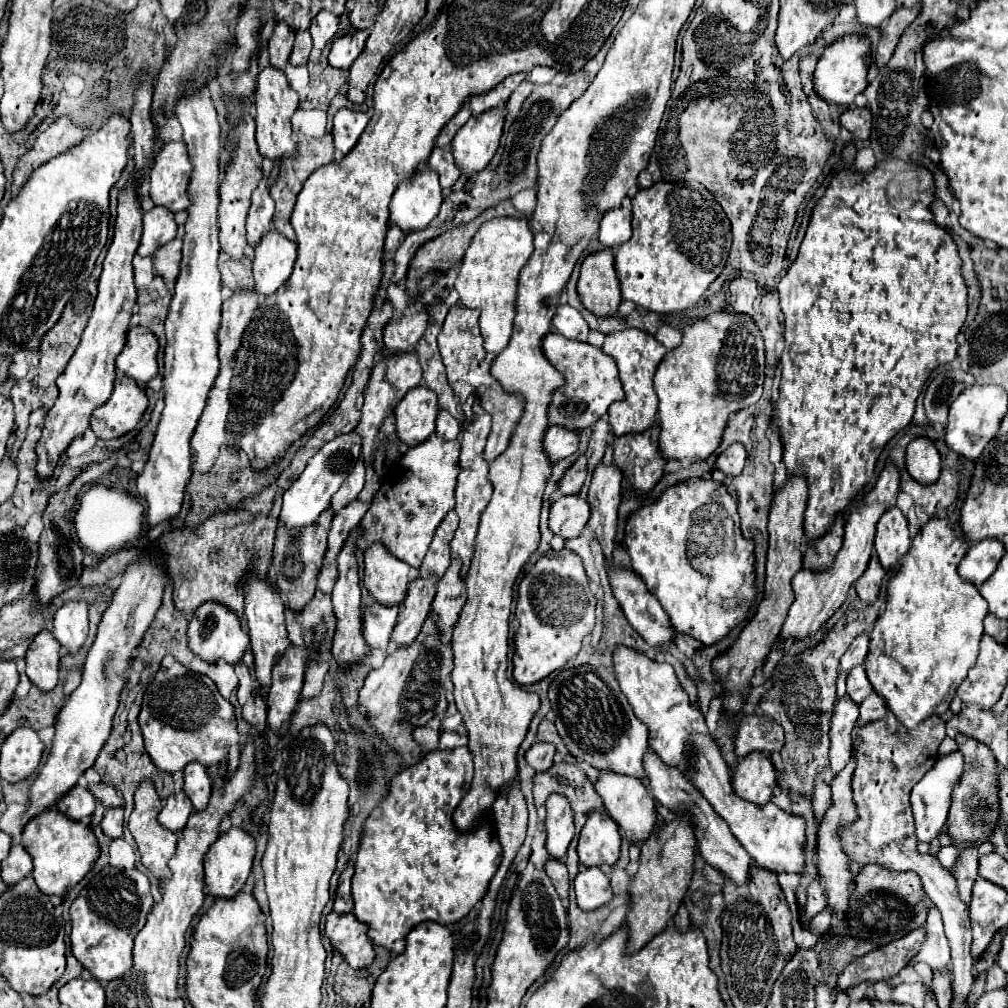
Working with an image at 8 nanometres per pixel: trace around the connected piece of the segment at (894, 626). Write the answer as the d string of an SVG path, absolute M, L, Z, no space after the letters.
M930 517L930 521L922 525L922 529L912 539L912 547L902 557L898 571L890 577L886 589L886 609L874 621L864 669L874 691L886 699L890 711L898 715L906 727L916 727L922 723L922 719L938 713L938 707L950 693L956 677L958 683L962 683L970 667L976 663L978 643L982 637L982 621L988 613L988 607L978 587L958 575L958 563L964 559L966 551L966 537L956 535L948 517Z

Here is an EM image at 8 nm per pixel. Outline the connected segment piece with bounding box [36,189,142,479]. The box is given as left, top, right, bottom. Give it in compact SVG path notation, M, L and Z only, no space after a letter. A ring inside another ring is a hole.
M122 191L118 199L118 217L114 227L114 241L104 259L104 271L98 283L98 297L88 319L88 325L82 333L80 345L76 347L72 359L68 361L62 375L56 379L56 387L60 391L58 401L50 407L44 419L42 437L36 443L36 475L40 479L48 479L54 469L60 465L66 449L76 437L82 437L90 425L90 415L96 407L104 405L112 395L114 379L116 379L116 355L120 355L126 343L126 331L130 325L130 309L136 301L134 273L132 273L132 257L138 249L138 239L142 237L142 211L140 199L134 199L130 191Z

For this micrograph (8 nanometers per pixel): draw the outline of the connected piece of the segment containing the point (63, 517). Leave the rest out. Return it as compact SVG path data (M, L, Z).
M116 453L104 461L104 463L92 463L86 467L86 471L82 471L76 481L66 487L66 489L60 489L58 493L54 493L48 501L48 507L44 511L44 531L40 535L40 549L38 549L38 565L36 565L36 573L34 573L34 579L36 579L36 585L34 585L34 595L38 599L38 603L42 607L46 607L56 595L64 593L66 589L70 589L72 585L78 583L80 575L82 575L82 549L78 545L78 541L74 539L74 533L72 533L72 507L76 503L76 497L82 493L84 485L88 485L90 481L106 475L112 467L114 467L114 459L116 459Z

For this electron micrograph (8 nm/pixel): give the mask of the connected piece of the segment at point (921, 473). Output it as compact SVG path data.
M918 437L906 447L906 471L918 483L934 483L942 461L936 445L928 437Z

